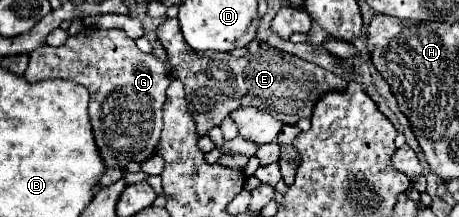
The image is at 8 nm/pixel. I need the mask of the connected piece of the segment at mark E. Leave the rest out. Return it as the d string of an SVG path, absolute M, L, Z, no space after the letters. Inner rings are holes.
M166 18L156 28L156 36L160 46L166 50L174 78L178 78L184 88L188 84L202 84L202 96L200 92L194 92L198 88L186 88L186 94L192 94L186 96L188 110L194 114L200 136L204 136L212 126L218 126L230 112L238 110L240 106L256 106L260 110L272 112L284 124L296 124L300 118L310 118L314 104L326 90L344 90L348 86L342 76L336 76L298 56L276 50L260 40L252 40L248 54L242 58L222 52L212 52L212 56L196 54L184 42L178 18ZM192 98L206 98L206 102L210 102L208 112L204 112L204 108L200 108L200 104L196 104Z

